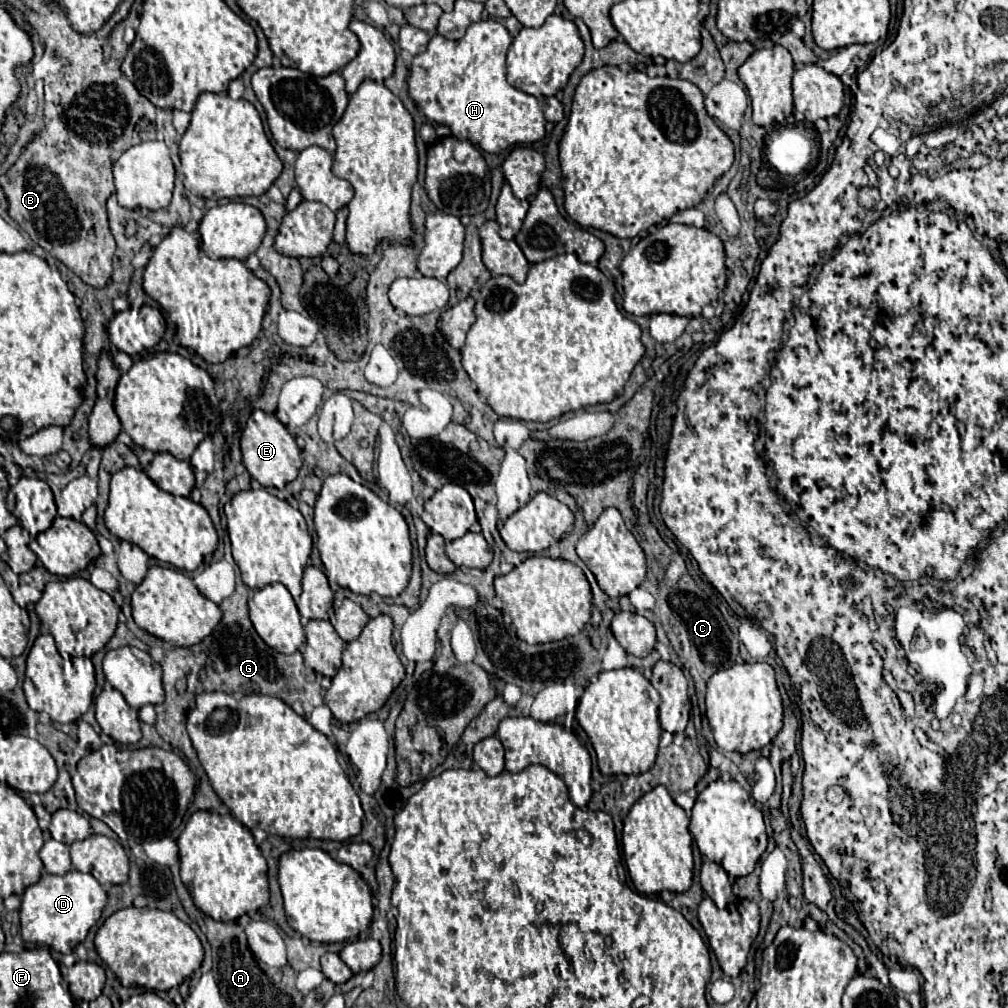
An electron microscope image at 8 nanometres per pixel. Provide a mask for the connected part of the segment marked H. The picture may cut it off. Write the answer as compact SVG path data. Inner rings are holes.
M492 18L470 24L460 40L446 40L440 34L432 36L428 48L412 58L406 78L410 98L430 122L448 126L452 136L468 140L490 154L542 140L546 120L538 100L506 82L506 52L510 44L512 36L508 30Z

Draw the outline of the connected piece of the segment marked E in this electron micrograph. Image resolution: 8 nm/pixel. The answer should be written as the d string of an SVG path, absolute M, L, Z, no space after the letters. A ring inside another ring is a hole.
M254 410L246 420L244 432L240 436L240 448L246 470L264 488L284 488L288 482L292 482L298 476L298 470L302 466L300 448L294 436L274 414L266 414L264 410Z

